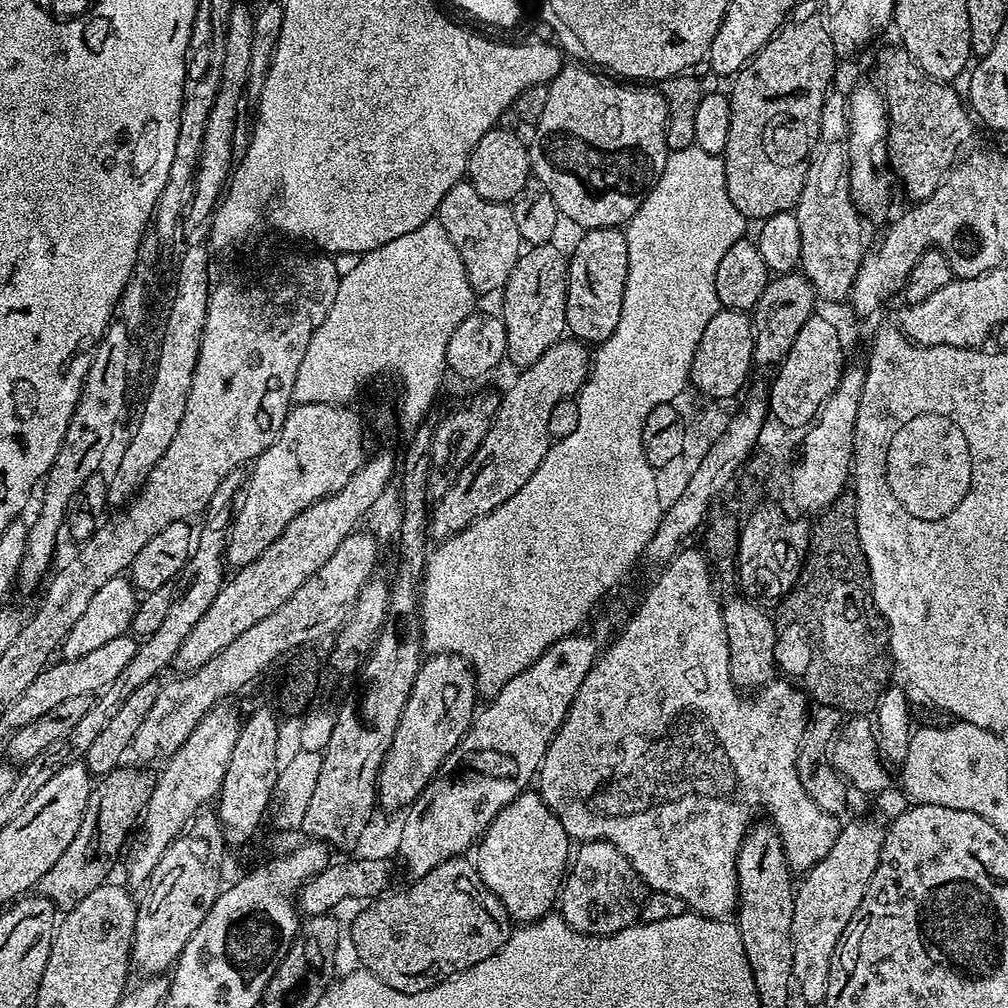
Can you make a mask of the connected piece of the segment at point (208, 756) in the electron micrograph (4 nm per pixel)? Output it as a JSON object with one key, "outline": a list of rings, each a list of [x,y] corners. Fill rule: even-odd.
{"outline":[[[232,702],[215,704],[209,712],[200,719],[198,726],[190,730],[190,738],[178,746],[173,756],[163,761],[164,769],[160,777],[155,777],[152,785],[152,797],[148,800],[148,807],[142,817],[144,833],[135,837],[128,856],[129,885],[140,884],[151,880],[152,872],[158,866],[162,854],[173,842],[180,837],[180,833],[196,819],[198,813],[205,806],[217,799],[222,786],[222,778],[226,778],[226,766],[230,766],[230,754],[234,754],[234,742],[240,733],[241,719],[236,718],[236,708]]]}

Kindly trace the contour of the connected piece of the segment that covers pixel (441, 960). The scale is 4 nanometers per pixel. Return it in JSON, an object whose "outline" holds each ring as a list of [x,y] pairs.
{"outline":[[[457,858],[447,860],[438,866],[434,866],[434,870],[430,870],[430,874],[415,877],[411,883],[412,885],[405,892],[393,891],[391,894],[385,894],[371,901],[367,906],[361,907],[364,909],[352,920],[352,948],[356,951],[357,958],[364,963],[361,964],[363,971],[374,974],[382,982],[386,982],[386,986],[390,986],[399,992],[421,992],[427,988],[432,988],[434,985],[440,984],[444,980],[449,980],[449,978],[457,976],[460,972],[464,972],[470,966],[482,962],[486,958],[490,958],[512,936],[514,924],[509,917],[506,906],[502,906],[502,902],[489,890],[486,882],[480,880],[478,870],[471,859]]]}

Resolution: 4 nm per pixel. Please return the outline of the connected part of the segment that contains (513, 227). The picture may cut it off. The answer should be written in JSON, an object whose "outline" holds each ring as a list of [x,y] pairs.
{"outline":[[[461,182],[446,190],[446,198],[442,198],[440,203],[438,219],[442,230],[450,234],[450,242],[454,242],[462,258],[472,291],[477,294],[499,293],[522,255],[518,222],[514,222],[511,207],[482,198],[482,194],[478,194],[472,184]]]}

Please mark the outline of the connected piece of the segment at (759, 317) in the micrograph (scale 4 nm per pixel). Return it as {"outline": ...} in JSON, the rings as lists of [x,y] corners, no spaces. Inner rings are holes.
{"outline":[[[799,271],[776,274],[769,279],[766,290],[762,290],[762,298],[758,298],[750,312],[754,338],[752,363],[757,369],[771,369],[784,361],[790,346],[794,346],[798,330],[802,330],[802,325],[817,311],[816,304],[818,297],[811,282]]]}

